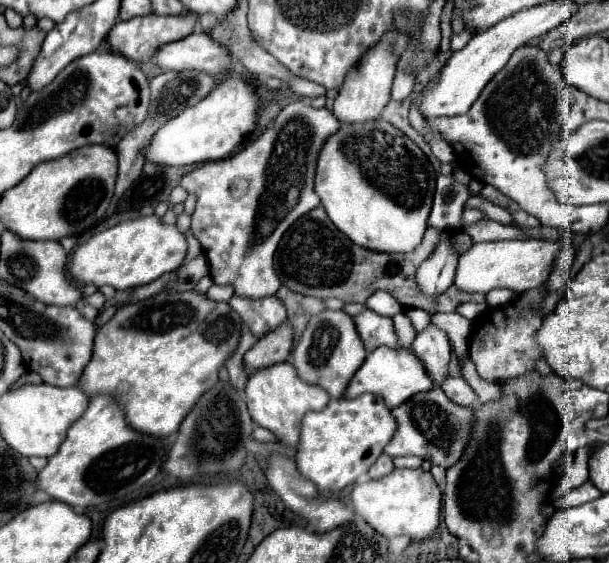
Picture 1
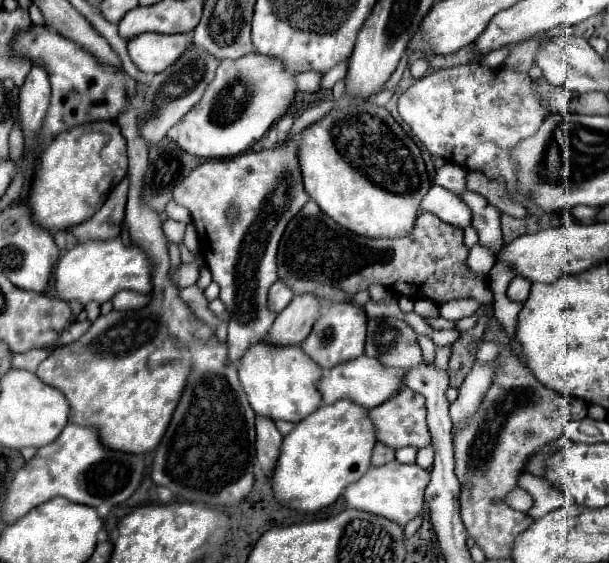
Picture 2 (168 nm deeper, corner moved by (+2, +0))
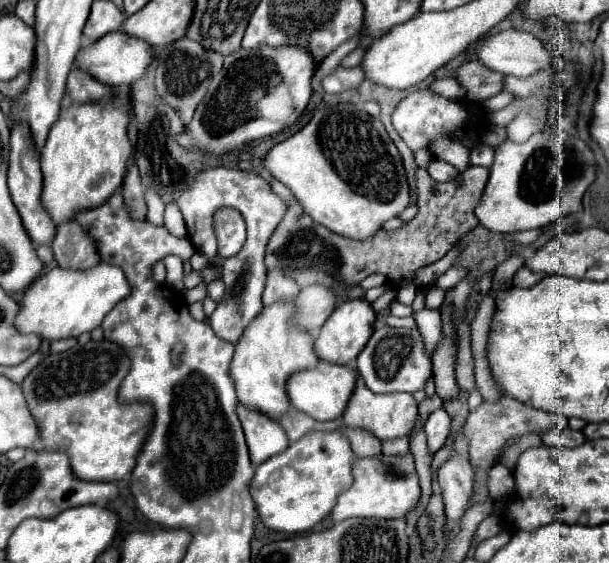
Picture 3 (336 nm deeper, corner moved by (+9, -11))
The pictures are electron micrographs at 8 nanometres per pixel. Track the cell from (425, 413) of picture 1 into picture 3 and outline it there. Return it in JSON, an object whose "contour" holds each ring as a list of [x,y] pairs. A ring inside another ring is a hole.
{"contour":[[[357,375],[357,383],[353,389],[353,395],[343,411],[343,421],[349,427],[361,427],[367,429],[371,433],[375,433],[379,439],[395,439],[395,437],[403,437],[409,435],[413,429],[417,417],[417,403],[413,399],[413,395],[405,395],[405,393],[397,393],[397,395],[375,395],[371,393],[365,383],[361,381],[361,377]]]}

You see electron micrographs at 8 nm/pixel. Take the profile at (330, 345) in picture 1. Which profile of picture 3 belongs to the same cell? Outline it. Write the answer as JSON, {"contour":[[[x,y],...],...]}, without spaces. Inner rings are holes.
{"contour":[[[349,299],[349,301],[341,303],[333,311],[333,315],[325,321],[325,325],[321,327],[321,331],[315,339],[315,351],[317,351],[319,359],[331,361],[331,363],[341,363],[341,365],[351,363],[361,353],[361,347],[365,347],[365,343],[373,335],[375,319],[377,319],[377,313],[373,311],[373,307],[367,299]]]}

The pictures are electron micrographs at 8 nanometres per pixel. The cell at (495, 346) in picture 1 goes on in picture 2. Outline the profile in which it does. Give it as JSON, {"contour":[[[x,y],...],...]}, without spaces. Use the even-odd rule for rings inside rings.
{"contour":[[[476,362],[472,372],[464,378],[456,402],[450,404],[450,416],[452,416],[454,428],[462,426],[464,420],[472,414],[472,410],[478,408],[480,400],[484,398],[484,394],[488,392],[488,388],[492,386],[496,378],[496,368],[498,364],[478,364]]]}

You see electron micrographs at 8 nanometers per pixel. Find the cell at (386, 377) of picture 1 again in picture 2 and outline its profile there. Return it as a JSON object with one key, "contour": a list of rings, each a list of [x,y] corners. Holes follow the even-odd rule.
{"contour":[[[358,356],[356,360],[350,360],[350,364],[340,364],[340,366],[332,368],[330,372],[324,372],[324,376],[320,380],[320,392],[322,392],[326,404],[334,404],[336,400],[350,398],[368,410],[388,402],[404,386],[406,386],[404,376],[398,368],[384,368],[384,364],[380,364],[378,360],[372,360],[370,356]]]}

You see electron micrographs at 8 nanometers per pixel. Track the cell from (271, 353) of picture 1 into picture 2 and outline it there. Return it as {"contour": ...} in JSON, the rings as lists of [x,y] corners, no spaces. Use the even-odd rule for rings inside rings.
{"contour":[[[302,294],[294,296],[292,302],[280,312],[268,332],[268,344],[270,346],[294,346],[302,344],[302,340],[308,336],[312,324],[316,322],[320,314],[320,306],[314,294]]]}

